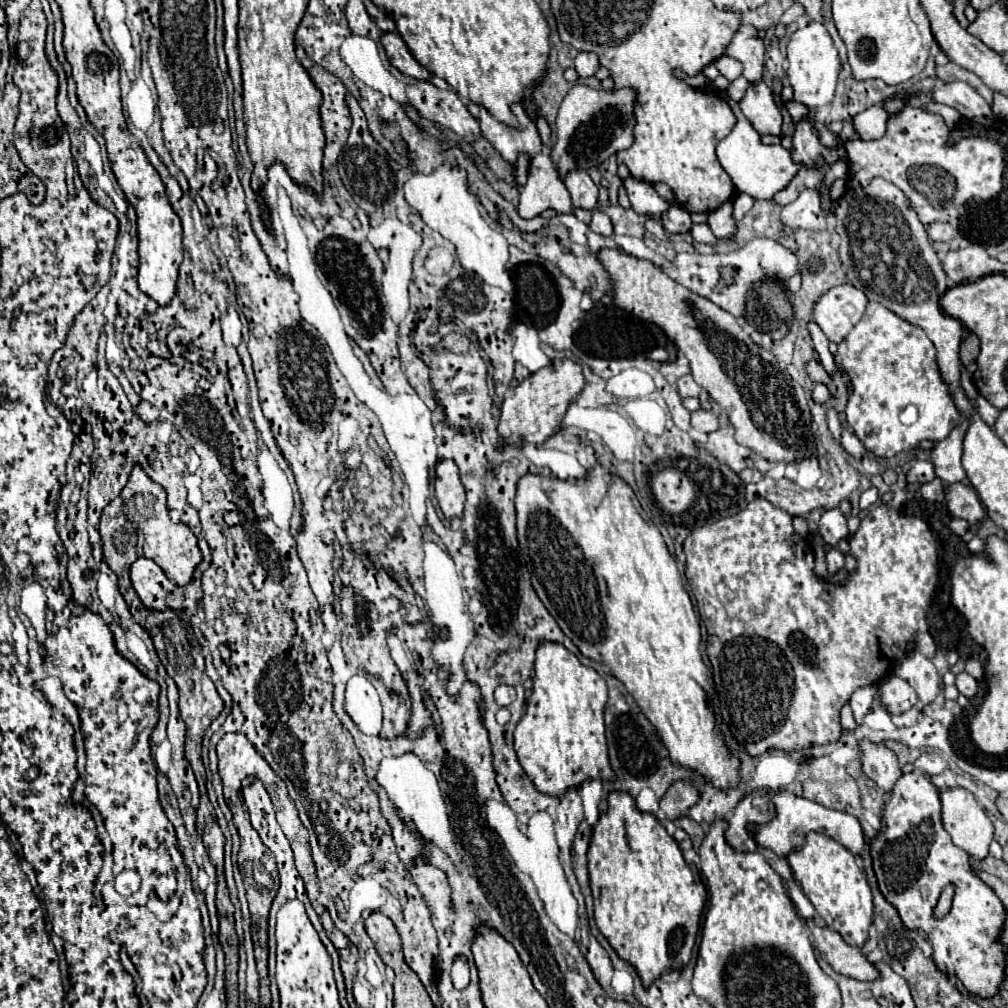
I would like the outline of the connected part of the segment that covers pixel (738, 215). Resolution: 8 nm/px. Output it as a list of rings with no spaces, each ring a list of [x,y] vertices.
[[[737,194],[737,198],[733,200],[733,220],[741,220],[751,210],[753,204],[755,204],[755,200],[751,196]]]

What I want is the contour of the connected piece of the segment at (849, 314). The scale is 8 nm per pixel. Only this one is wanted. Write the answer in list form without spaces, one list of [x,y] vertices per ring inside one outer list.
[[[851,284],[827,290],[813,302],[813,316],[829,342],[841,342],[849,330],[861,320],[867,296]]]

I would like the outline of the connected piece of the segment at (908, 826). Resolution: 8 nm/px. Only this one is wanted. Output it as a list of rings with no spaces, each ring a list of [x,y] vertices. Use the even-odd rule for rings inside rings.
[[[911,772],[903,774],[891,792],[891,798],[883,806],[883,828],[877,836],[869,840],[871,848],[871,860],[873,860],[873,870],[877,876],[877,886],[883,894],[883,898],[893,904],[909,930],[923,930],[927,934],[927,940],[933,946],[933,962],[937,970],[955,974],[967,992],[981,996],[981,998],[995,998],[999,996],[1001,982],[1005,980],[1005,964],[1007,964],[1007,948],[999,942],[999,934],[1005,924],[1005,906],[997,898],[997,894],[973,872],[971,860],[965,850],[957,848],[951,840],[951,836],[945,832],[941,826],[941,802],[939,802],[939,790],[931,782],[929,776]],[[953,884],[955,894],[953,894],[953,906],[947,918],[935,920],[933,908],[939,900],[939,894],[943,892],[945,886]]]

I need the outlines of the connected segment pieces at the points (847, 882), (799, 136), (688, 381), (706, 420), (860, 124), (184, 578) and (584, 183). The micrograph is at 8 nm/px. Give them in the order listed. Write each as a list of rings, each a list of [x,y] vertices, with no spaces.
[[[809,832],[805,846],[791,852],[787,862],[793,870],[795,882],[803,888],[805,896],[811,900],[827,926],[839,932],[849,946],[861,948],[873,922],[873,898],[865,872],[857,866],[853,854],[833,838],[819,832]]]
[[[801,120],[795,126],[793,134],[793,148],[791,148],[791,158],[797,164],[803,164],[811,168],[823,152],[823,146],[817,140],[817,132],[813,132],[813,126],[807,120]]]
[[[689,374],[681,376],[677,380],[677,390],[681,396],[699,396],[699,392],[701,392],[701,388],[695,384],[695,380]]]
[[[699,408],[699,410],[691,412],[691,426],[693,426],[695,430],[707,434],[707,432],[717,430],[717,428],[719,428],[719,422],[717,422],[717,416],[715,416],[711,410]]]
[[[873,104],[853,118],[853,128],[863,140],[881,138],[886,131],[887,110],[885,104]]]
[[[135,466],[127,486],[121,494],[111,500],[101,514],[101,540],[103,540],[103,556],[107,566],[119,578],[119,592],[125,600],[129,600],[129,566],[137,558],[149,558],[159,564],[167,578],[185,586],[193,578],[195,566],[201,562],[201,552],[197,548],[195,534],[185,524],[175,524],[165,510],[165,490],[155,484],[141,466]]]
[[[569,170],[563,178],[565,188],[571,194],[573,208],[585,208],[585,210],[595,210],[597,206],[597,186],[589,178],[585,170]]]

